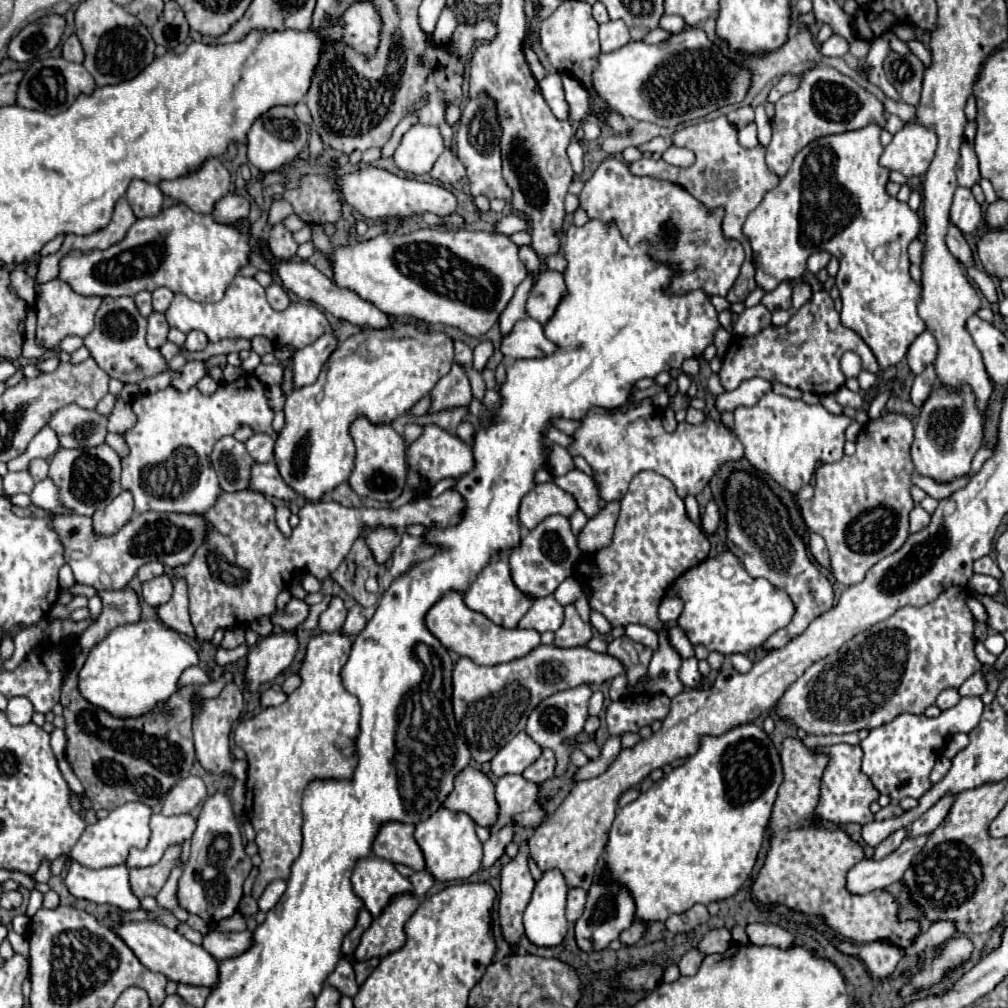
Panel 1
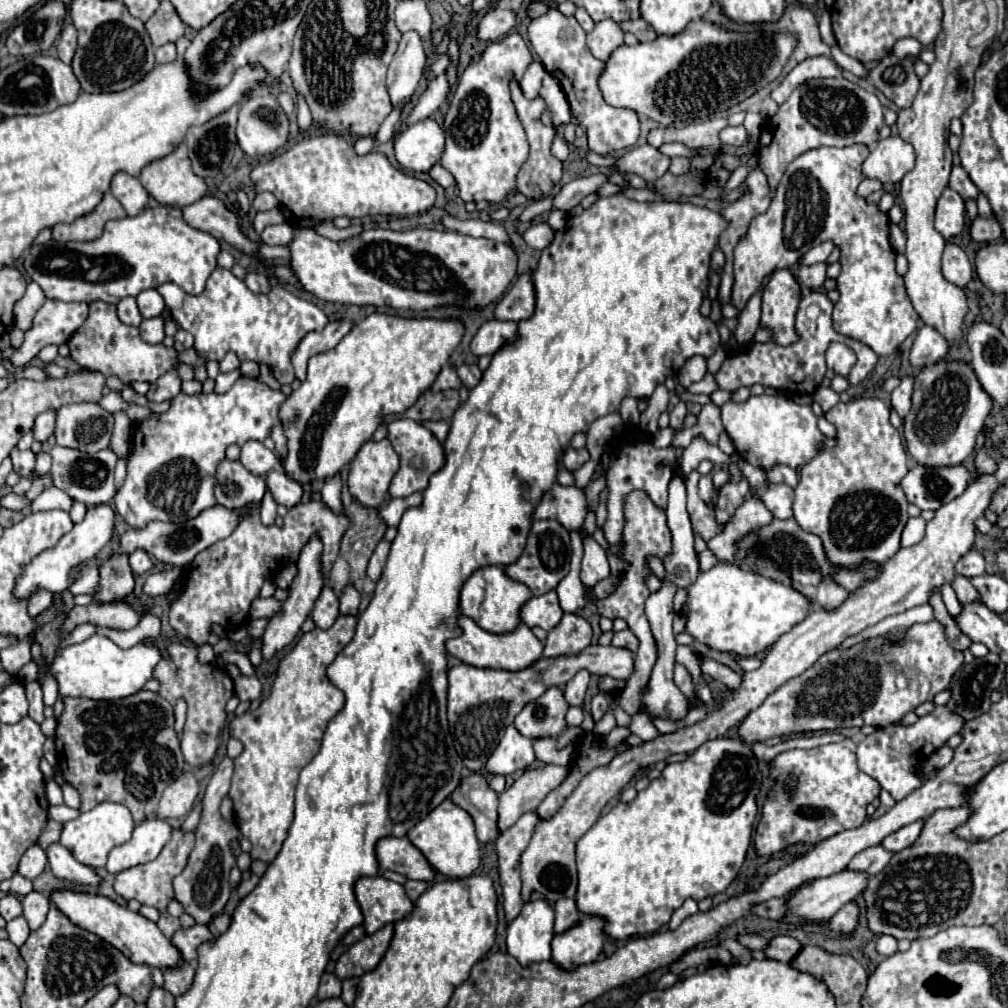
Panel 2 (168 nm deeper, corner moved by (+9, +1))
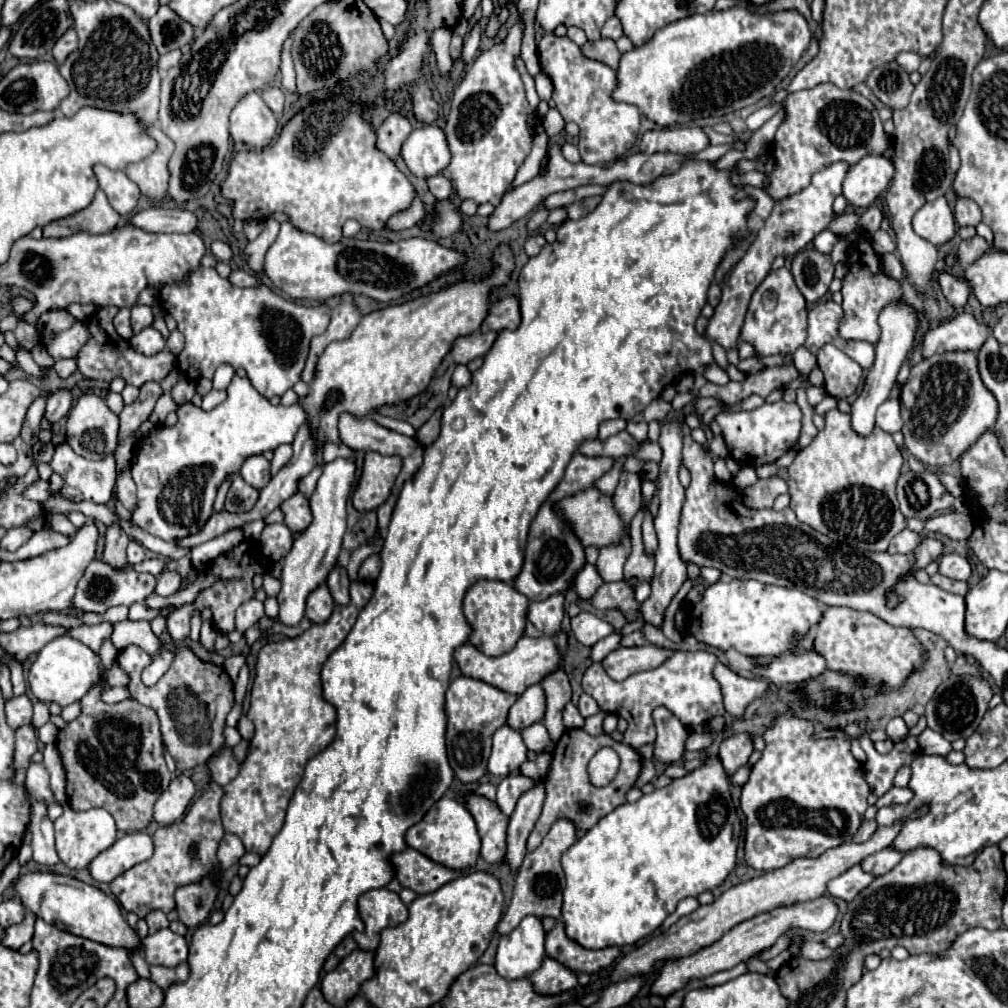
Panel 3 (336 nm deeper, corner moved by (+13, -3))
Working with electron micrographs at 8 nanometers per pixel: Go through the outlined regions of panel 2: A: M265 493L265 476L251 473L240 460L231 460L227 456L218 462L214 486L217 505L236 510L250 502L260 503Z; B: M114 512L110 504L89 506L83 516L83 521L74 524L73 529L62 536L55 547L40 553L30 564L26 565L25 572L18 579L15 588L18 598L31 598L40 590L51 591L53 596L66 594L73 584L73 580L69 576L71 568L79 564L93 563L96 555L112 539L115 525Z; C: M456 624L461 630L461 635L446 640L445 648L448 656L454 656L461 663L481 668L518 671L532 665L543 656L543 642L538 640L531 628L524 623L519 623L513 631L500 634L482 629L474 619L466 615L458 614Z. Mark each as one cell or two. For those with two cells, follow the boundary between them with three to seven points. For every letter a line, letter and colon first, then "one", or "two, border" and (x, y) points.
A: one
B: one
C: one

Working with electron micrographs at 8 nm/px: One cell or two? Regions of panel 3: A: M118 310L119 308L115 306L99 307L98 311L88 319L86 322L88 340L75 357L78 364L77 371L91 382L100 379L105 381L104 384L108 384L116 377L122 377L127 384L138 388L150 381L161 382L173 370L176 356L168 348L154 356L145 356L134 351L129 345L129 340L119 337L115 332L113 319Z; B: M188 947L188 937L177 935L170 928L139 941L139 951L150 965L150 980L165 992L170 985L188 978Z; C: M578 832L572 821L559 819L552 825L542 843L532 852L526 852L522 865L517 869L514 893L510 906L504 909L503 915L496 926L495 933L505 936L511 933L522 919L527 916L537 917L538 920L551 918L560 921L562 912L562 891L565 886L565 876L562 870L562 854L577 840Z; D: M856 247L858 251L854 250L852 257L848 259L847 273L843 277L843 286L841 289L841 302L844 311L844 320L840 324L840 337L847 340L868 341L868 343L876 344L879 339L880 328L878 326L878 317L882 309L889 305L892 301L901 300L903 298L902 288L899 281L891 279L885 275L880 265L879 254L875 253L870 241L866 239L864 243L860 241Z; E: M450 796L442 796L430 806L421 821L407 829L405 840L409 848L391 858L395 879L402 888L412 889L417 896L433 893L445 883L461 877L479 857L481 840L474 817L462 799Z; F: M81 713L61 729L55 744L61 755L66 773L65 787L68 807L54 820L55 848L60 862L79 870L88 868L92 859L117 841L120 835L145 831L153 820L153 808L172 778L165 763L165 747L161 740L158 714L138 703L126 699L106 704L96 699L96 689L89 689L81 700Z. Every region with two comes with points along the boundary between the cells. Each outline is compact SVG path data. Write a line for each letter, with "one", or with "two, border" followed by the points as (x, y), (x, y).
A: one
B: two, border (186, 962), (183, 961), (173, 966), (164, 966), (162, 964), (152, 964), (150, 966)
C: one
D: one
E: two, border (409, 848), (415, 848), (445, 866), (463, 871)
F: two, border (68, 807), (75, 810), (86, 810), (92, 807), (103, 808), (114, 819), (118, 834)

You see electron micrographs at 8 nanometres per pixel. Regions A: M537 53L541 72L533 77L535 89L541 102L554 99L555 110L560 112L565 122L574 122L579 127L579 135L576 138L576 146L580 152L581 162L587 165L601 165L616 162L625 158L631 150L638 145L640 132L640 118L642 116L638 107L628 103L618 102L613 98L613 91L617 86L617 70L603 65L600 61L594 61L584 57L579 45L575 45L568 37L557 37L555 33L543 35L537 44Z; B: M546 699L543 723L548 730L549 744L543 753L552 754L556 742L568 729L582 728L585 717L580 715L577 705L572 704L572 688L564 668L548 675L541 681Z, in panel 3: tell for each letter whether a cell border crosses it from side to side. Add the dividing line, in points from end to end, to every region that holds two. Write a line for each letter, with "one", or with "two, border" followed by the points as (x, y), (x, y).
A: two, border (541, 72), (549, 78), (552, 86), (551, 97)
B: two, border (570, 702), (562, 710), (562, 722), (566, 730)

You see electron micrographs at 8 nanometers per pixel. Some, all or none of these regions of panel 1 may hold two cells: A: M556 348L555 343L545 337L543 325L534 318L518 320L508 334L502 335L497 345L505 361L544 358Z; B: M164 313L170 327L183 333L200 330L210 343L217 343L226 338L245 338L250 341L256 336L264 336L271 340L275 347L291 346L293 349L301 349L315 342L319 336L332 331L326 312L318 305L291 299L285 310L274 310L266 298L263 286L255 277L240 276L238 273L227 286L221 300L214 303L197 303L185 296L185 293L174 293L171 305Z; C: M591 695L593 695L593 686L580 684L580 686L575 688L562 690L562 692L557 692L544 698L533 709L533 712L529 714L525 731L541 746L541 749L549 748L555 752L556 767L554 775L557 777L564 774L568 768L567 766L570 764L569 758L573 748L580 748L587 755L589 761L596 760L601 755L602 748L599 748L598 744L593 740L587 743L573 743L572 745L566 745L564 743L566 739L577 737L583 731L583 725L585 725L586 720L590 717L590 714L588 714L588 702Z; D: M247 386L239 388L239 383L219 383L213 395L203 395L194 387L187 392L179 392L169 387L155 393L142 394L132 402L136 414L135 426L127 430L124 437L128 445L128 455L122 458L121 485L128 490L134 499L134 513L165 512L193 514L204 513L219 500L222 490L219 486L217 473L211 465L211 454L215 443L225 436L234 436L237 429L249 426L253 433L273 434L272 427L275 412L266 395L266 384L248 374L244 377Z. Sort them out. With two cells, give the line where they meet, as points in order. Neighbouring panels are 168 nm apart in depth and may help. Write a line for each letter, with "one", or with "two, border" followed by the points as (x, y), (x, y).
A: one
B: one
C: one
D: one

